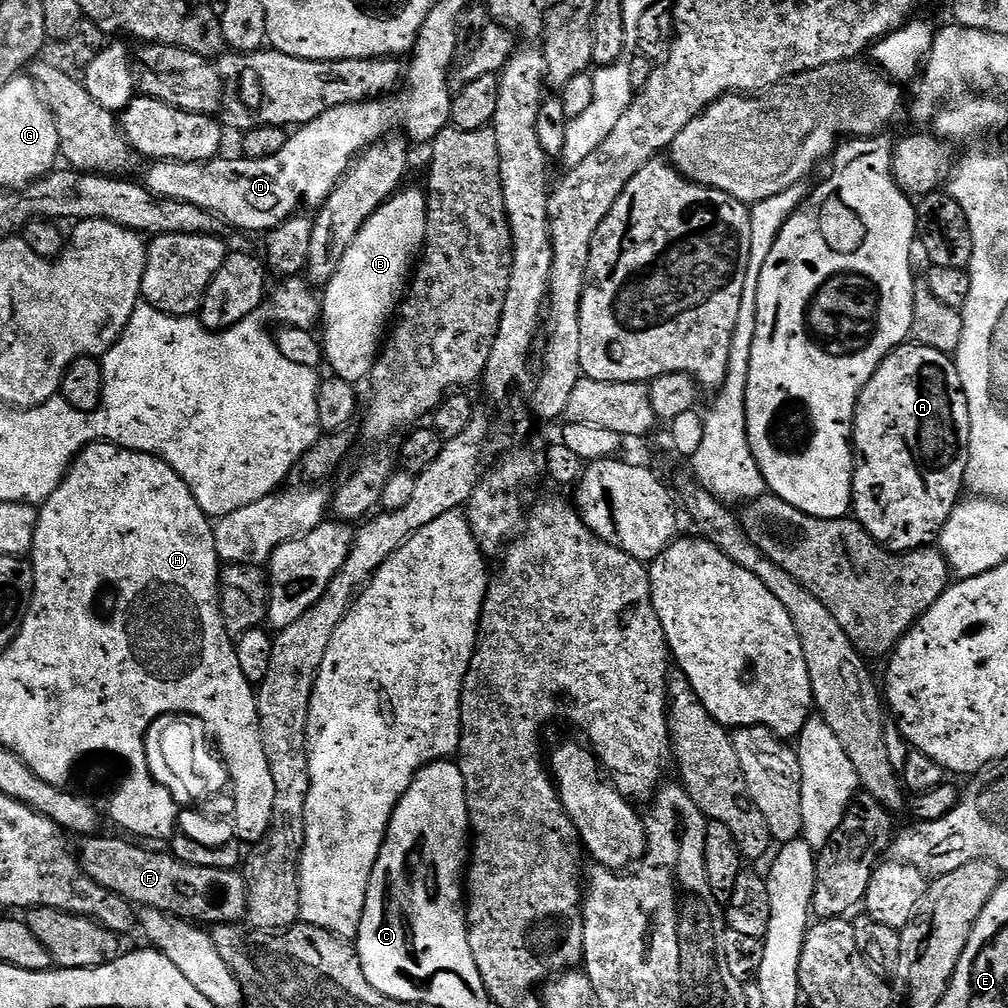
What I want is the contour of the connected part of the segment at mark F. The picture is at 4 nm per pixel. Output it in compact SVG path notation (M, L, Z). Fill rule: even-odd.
M93 834L83 841L78 852L78 863L91 880L98 882L106 890L118 894L133 906L140 908L157 908L170 916L178 916L182 920L195 922L200 926L217 924L234 924L243 921L248 914L248 891L243 875L231 868L211 868L186 864L183 859L167 856L167 851L151 852L131 839L119 840L116 836Z

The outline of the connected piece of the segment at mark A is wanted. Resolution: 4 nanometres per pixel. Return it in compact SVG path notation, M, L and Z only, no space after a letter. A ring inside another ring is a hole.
M915 342L901 344L861 390L851 426L854 518L893 554L931 545L965 491L970 410L955 359Z

